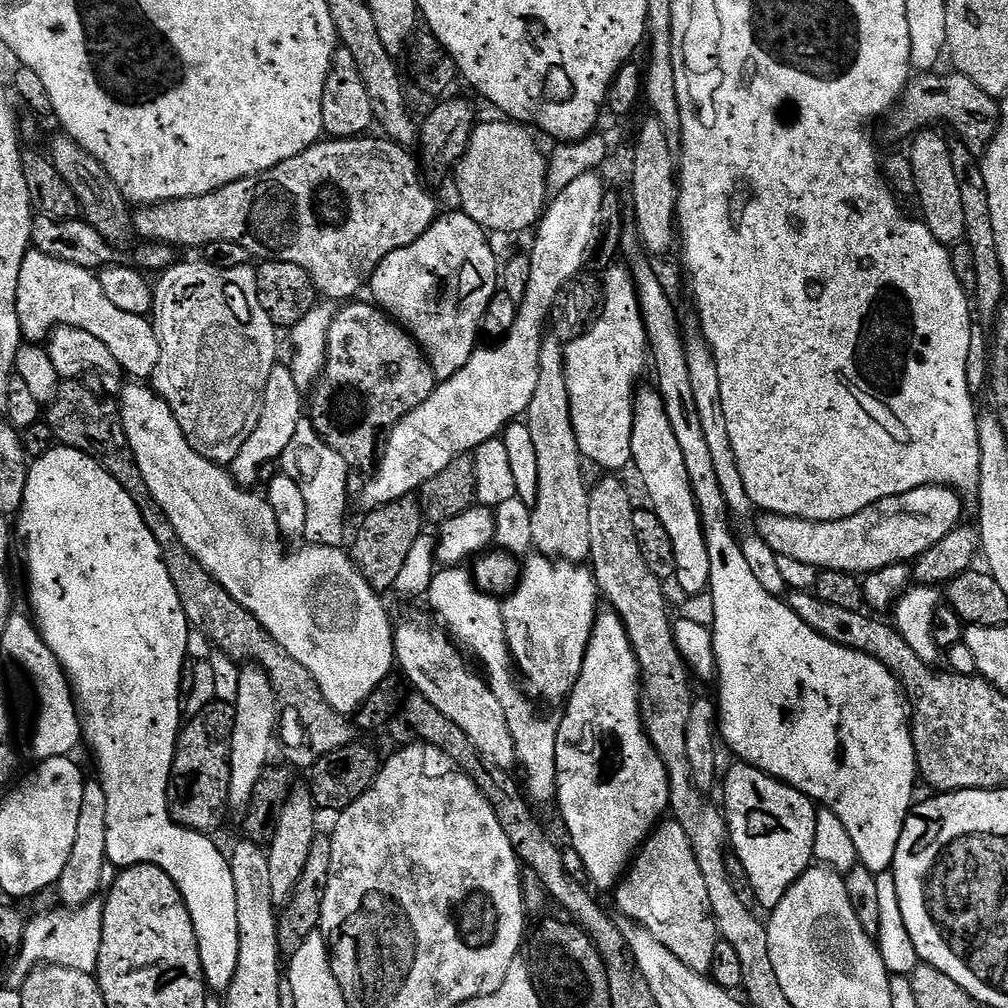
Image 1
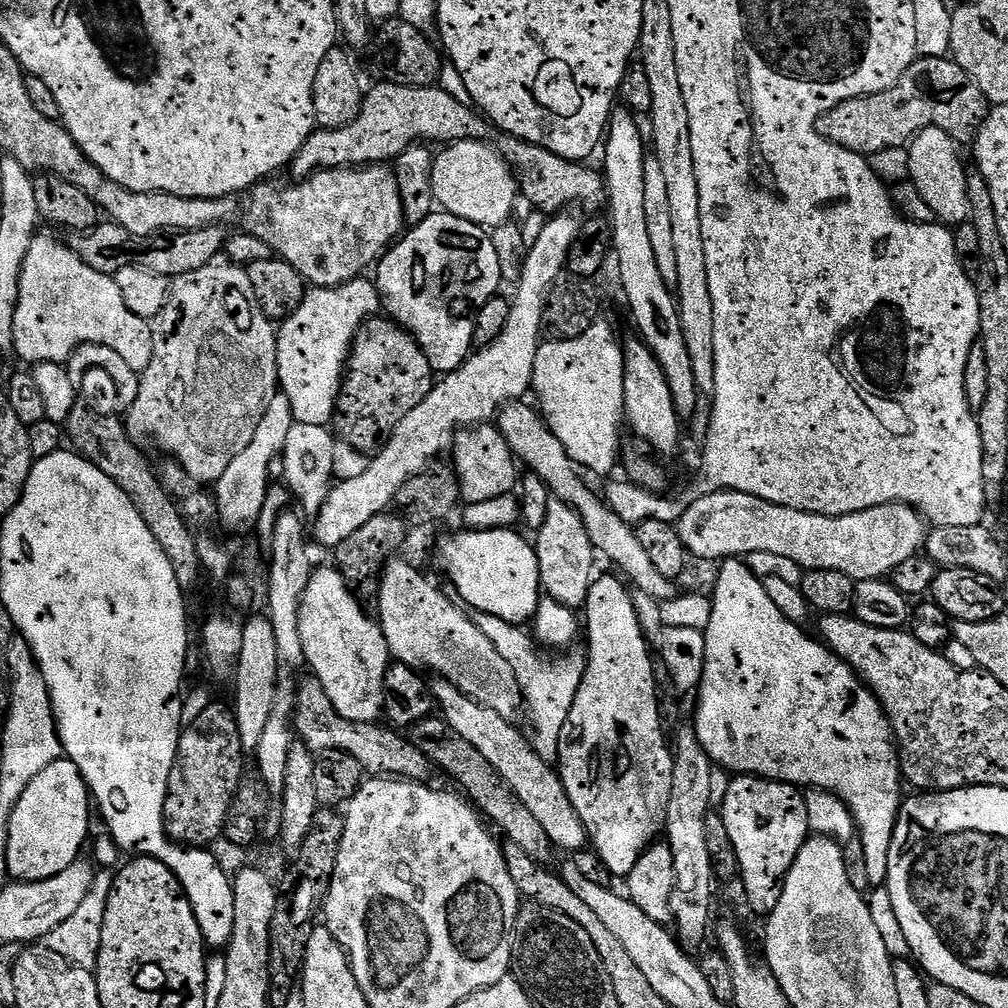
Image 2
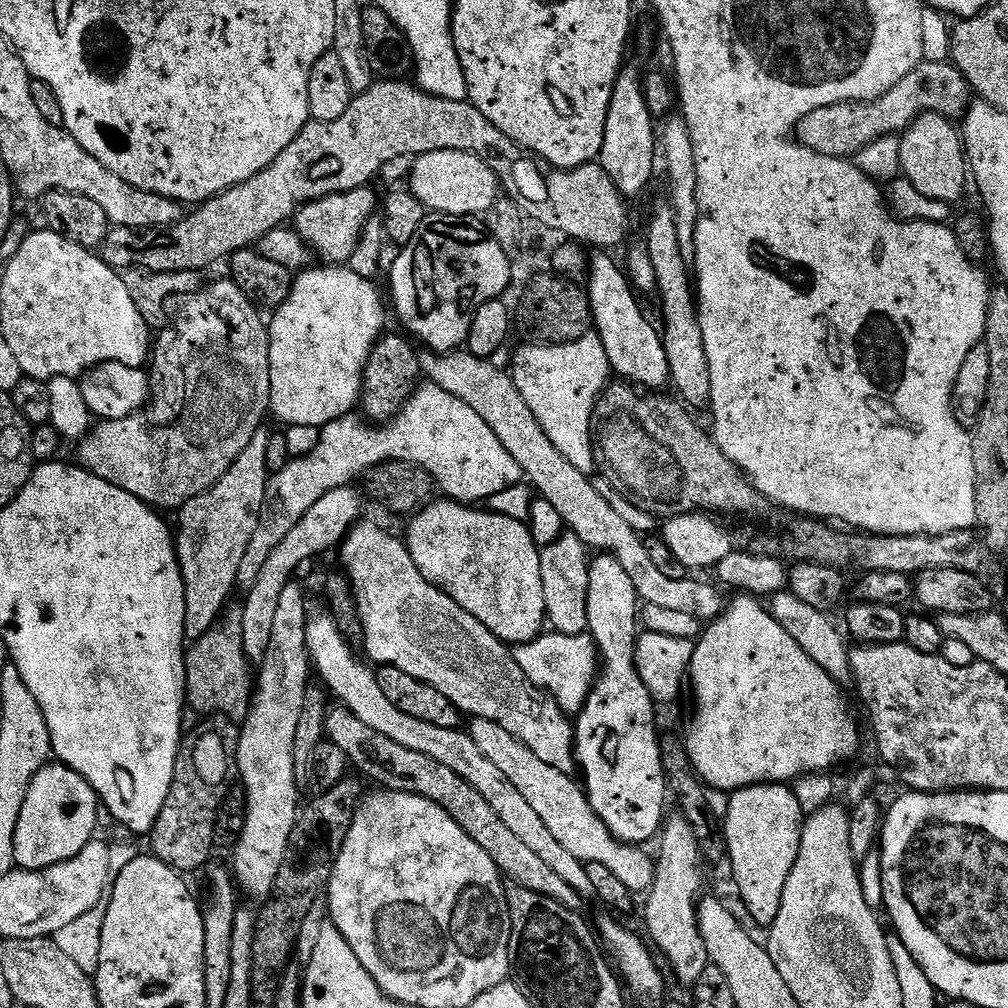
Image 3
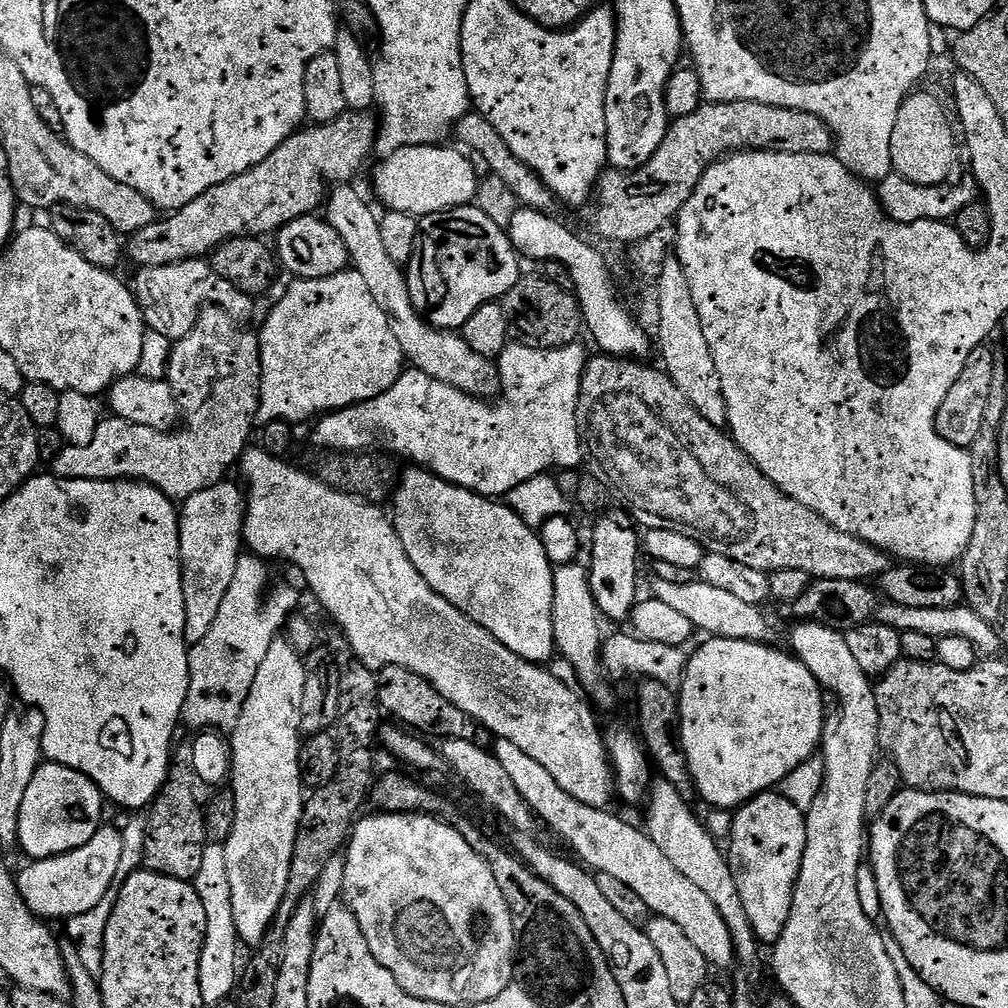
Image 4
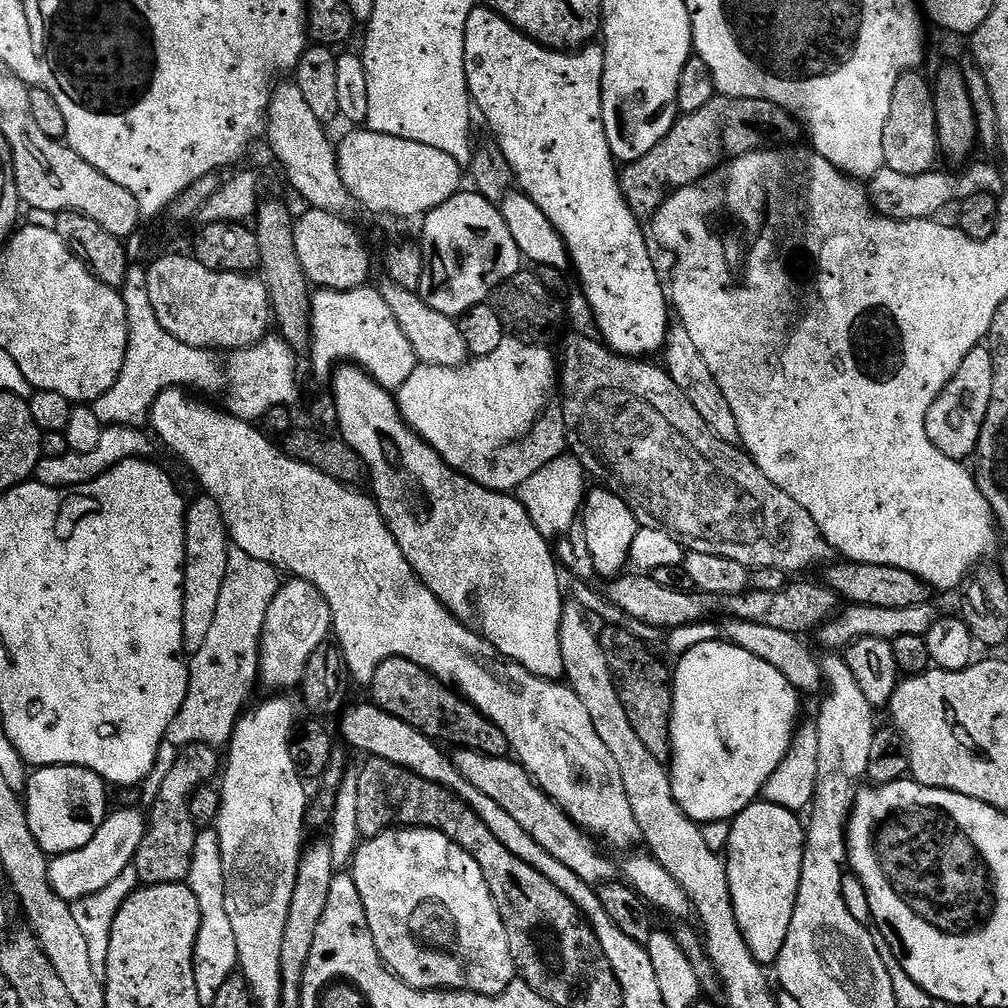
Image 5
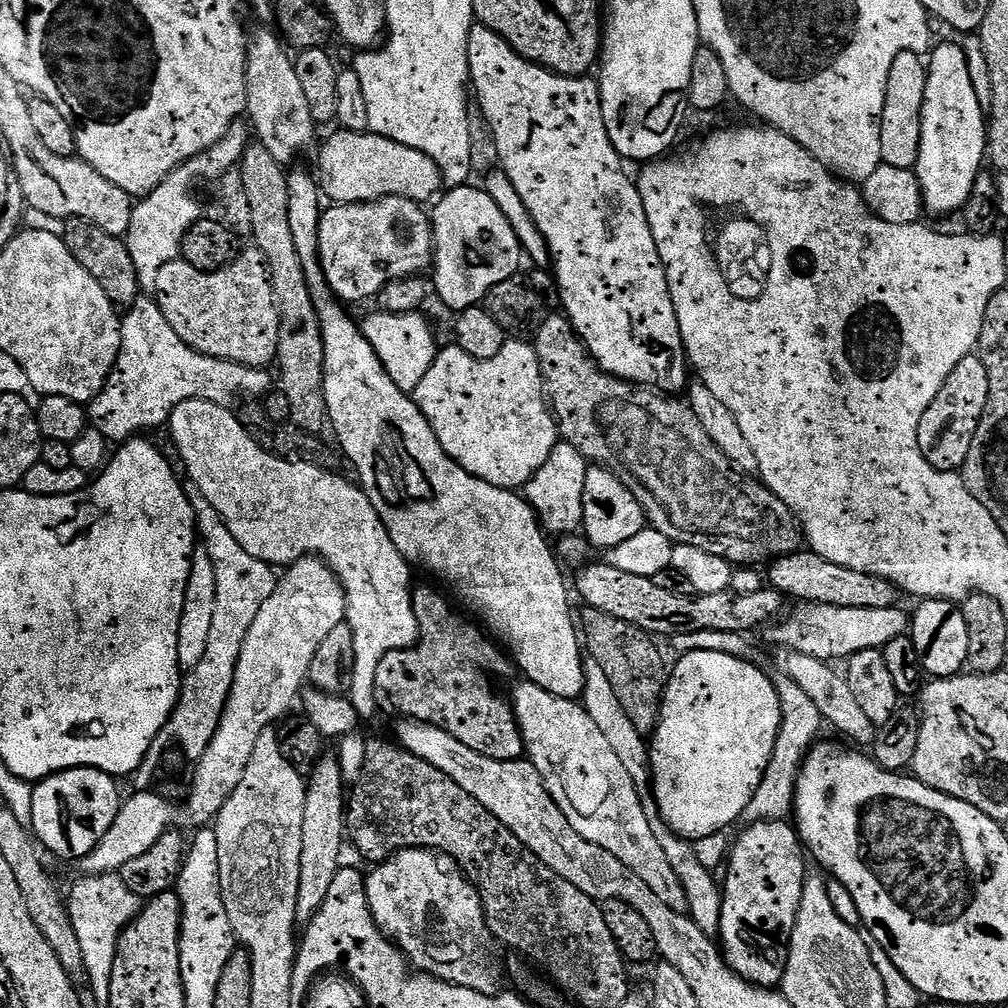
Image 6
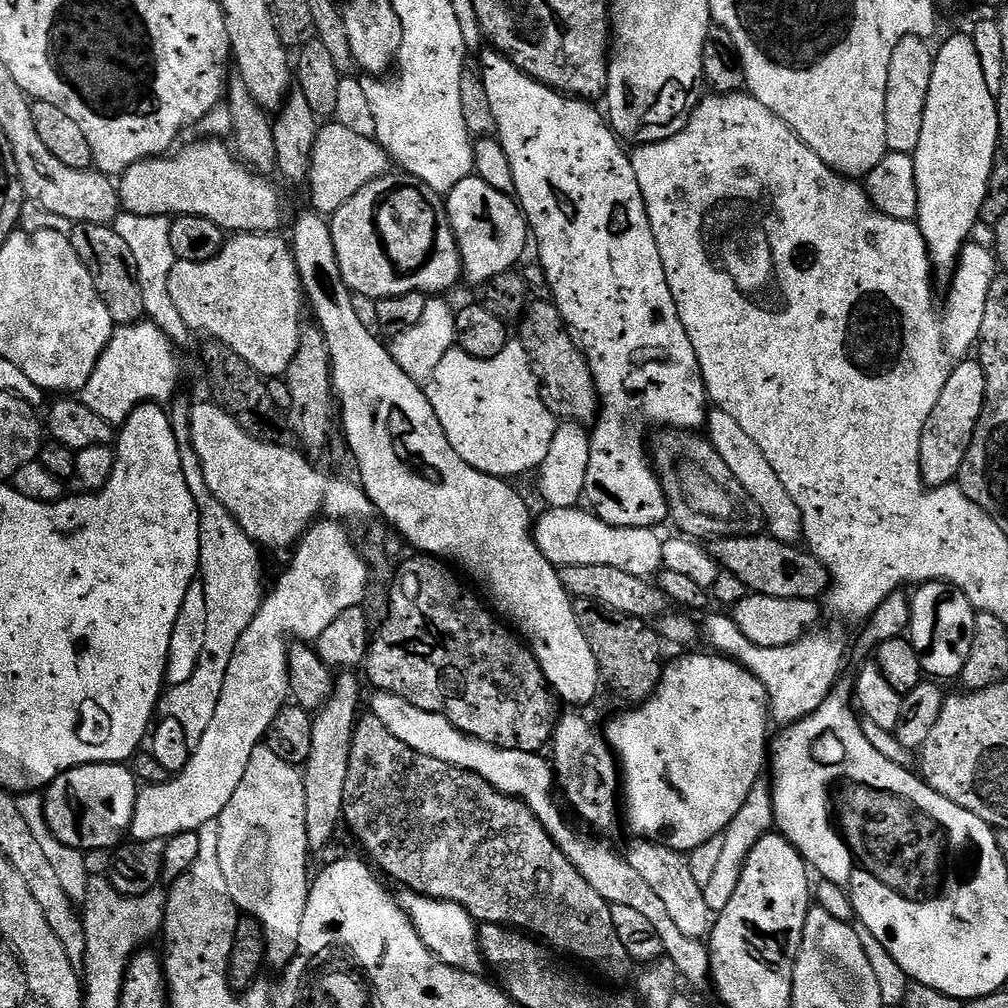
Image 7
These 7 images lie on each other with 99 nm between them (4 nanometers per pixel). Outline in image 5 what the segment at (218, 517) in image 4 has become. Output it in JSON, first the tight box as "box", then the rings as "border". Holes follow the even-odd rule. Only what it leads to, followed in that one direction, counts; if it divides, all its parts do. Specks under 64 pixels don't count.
{"box":[184,494,230,654],"border":[[[200,494],[196,501],[187,505],[184,513],[184,650],[191,654],[202,650],[206,643],[206,638],[210,635],[210,626],[214,626],[214,614],[218,614],[218,598],[222,594],[222,582],[226,582],[226,570],[228,569],[228,549],[230,547],[230,537],[228,535],[228,524],[224,521],[222,510],[218,502],[211,500],[207,494]]]}

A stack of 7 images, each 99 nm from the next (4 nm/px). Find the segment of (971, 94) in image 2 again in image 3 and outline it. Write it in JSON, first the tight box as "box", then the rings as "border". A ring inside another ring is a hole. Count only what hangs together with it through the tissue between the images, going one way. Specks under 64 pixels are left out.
{"box":[794,60,974,158],"border":[[[924,60],[906,78],[902,78],[877,100],[849,102],[824,106],[810,110],[796,123],[794,139],[804,147],[823,156],[854,158],[870,142],[883,136],[896,136],[918,119],[924,112],[945,116],[953,122],[959,121],[972,105],[974,93],[968,79],[951,62]]]}

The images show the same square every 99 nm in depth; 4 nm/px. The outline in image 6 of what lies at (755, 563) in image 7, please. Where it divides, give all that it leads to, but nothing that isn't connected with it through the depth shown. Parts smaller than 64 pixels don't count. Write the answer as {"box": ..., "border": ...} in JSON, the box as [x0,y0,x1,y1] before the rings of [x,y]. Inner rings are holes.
{"box":[767,550,901,610],"border":[[[811,550],[777,556],[767,568],[767,583],[784,593],[785,597],[794,596],[798,602],[826,606],[858,606],[870,610],[895,608],[901,603],[901,589],[886,578],[871,576],[862,570],[852,570],[850,566],[838,566],[838,562],[830,562]]]}

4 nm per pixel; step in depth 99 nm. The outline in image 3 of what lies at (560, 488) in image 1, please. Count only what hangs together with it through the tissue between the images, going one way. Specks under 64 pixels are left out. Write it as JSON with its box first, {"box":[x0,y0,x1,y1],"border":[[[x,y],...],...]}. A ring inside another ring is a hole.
{"box":[540,531,590,636],"border":[[[565,531],[556,541],[540,548],[542,594],[546,602],[544,614],[551,631],[561,632],[567,636],[577,636],[587,632],[586,598],[590,586],[589,563],[589,548],[570,531]]]}

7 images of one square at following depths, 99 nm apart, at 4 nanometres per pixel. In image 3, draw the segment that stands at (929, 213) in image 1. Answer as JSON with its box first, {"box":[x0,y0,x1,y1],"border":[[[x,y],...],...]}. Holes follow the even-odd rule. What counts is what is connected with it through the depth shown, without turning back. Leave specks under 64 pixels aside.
{"box":[899,112,970,205],"border":[[[924,112],[909,128],[904,129],[899,137],[899,142],[902,150],[902,166],[900,170],[903,179],[910,181],[918,189],[918,194],[943,204],[955,205],[957,203],[956,199],[963,194],[964,187],[968,184],[968,171],[970,171],[970,165],[964,151],[961,129],[945,116],[939,116],[933,112]]]}

